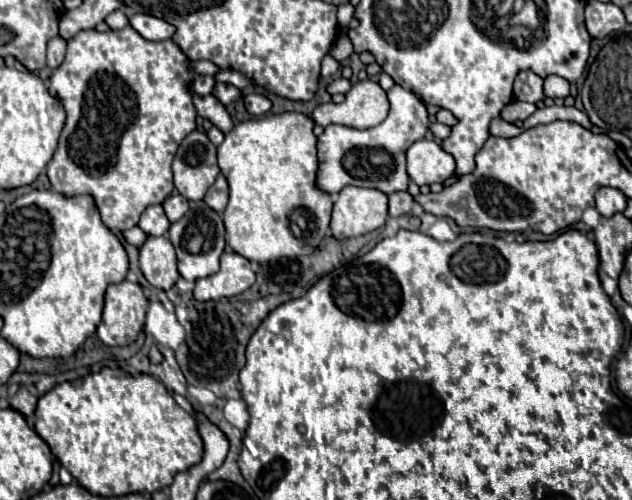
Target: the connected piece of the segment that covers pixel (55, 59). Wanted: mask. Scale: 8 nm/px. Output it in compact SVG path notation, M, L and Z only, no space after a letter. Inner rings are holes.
M56 35L48 43L48 55L46 55L48 57L48 67L50 69L56 69L62 63L64 55L66 55L66 41L60 35Z

